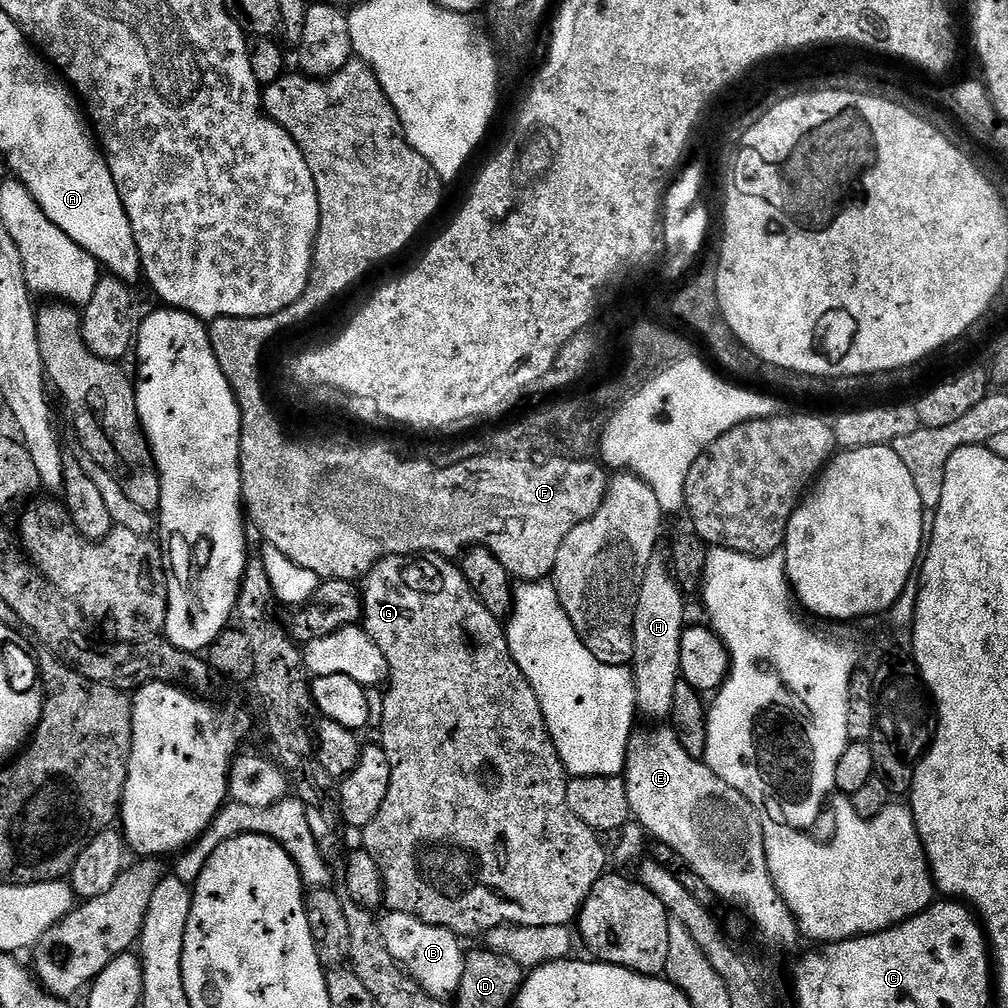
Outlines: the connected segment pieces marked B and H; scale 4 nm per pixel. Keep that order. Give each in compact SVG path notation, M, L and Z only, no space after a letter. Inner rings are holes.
M388 912L385 920L379 921L380 933L386 942L386 950L413 976L420 988L436 1000L447 1001L455 997L462 982L465 949L460 949L461 937L455 932L422 922L405 912Z
M654 558L646 566L638 606L634 614L634 650L632 651L632 677L636 683L636 706L641 717L649 716L652 722L671 717L674 706L674 686L681 683L680 643L686 627L684 621L685 593L672 579L667 563Z

